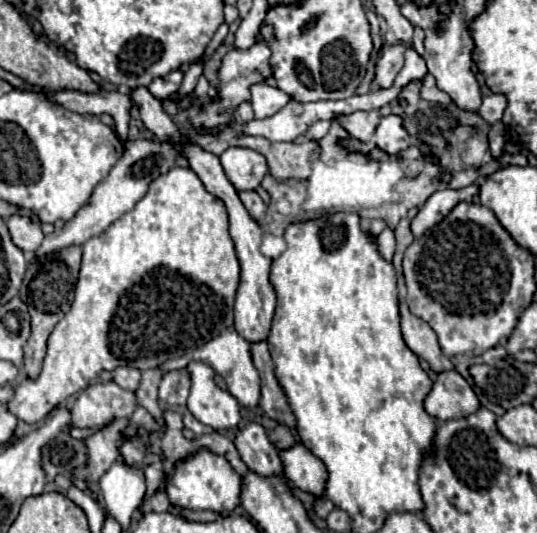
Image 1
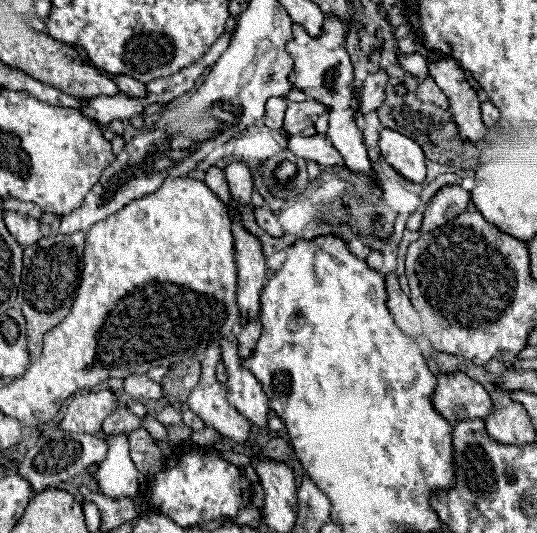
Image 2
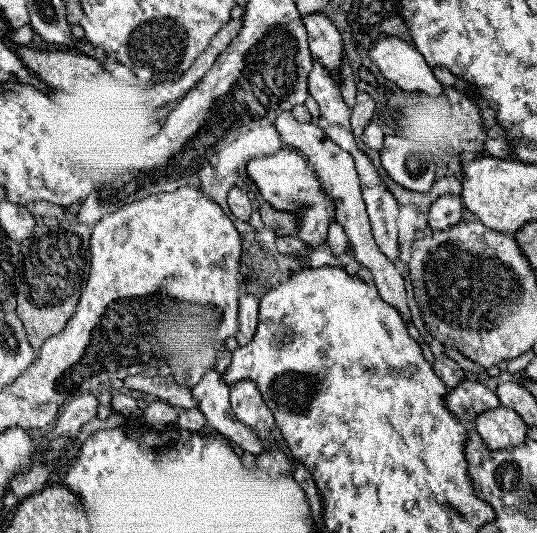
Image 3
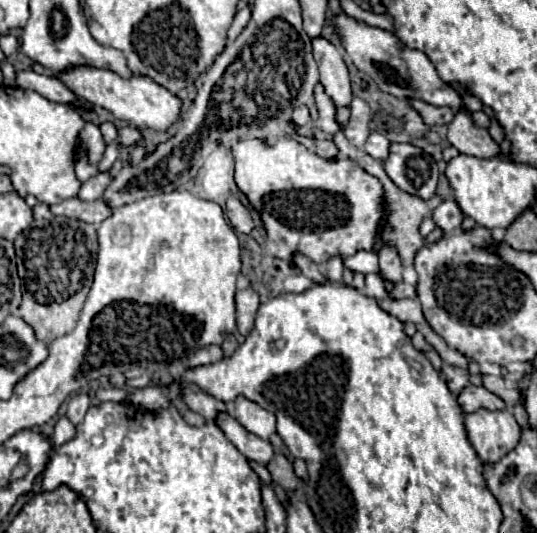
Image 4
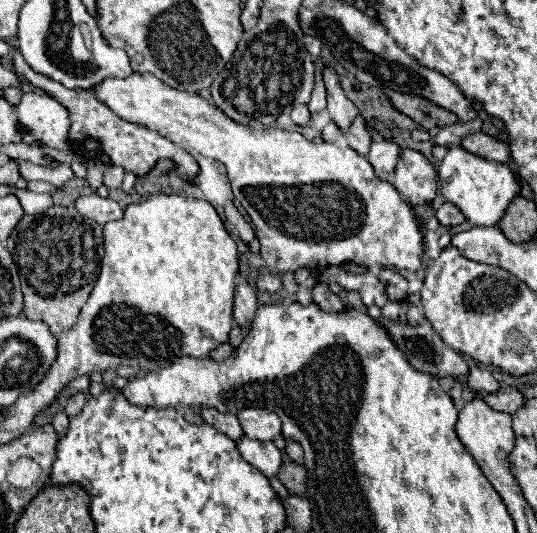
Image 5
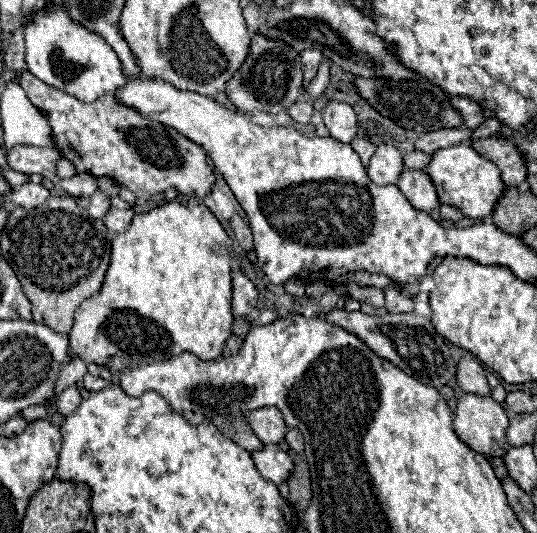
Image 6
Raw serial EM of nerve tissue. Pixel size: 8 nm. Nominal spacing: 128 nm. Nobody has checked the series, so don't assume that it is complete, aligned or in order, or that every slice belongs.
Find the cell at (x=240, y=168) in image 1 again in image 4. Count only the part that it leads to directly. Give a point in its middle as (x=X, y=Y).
(x=240, y=216)

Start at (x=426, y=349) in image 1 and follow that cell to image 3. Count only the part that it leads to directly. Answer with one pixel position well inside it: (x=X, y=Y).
(x=337, y=171)

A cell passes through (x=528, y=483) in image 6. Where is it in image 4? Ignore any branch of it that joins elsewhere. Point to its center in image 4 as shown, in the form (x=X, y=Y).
(x=504, y=479)

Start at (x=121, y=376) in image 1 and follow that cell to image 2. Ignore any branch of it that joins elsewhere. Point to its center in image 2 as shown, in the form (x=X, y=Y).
(x=138, y=386)

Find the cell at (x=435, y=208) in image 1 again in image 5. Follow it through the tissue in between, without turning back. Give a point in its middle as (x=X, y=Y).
(x=449, y=215)

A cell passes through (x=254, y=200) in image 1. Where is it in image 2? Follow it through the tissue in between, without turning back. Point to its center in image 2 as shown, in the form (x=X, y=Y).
(x=265, y=218)

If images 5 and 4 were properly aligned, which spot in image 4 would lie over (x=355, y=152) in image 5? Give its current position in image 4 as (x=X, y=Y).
(x=355, y=152)

